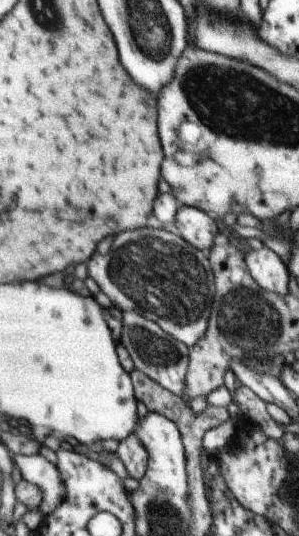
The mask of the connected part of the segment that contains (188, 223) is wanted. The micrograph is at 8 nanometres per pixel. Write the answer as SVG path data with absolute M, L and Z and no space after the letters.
M181 205L172 229L198 250L210 251L214 247L214 238L219 233L215 221L216 218L203 213L199 208Z

